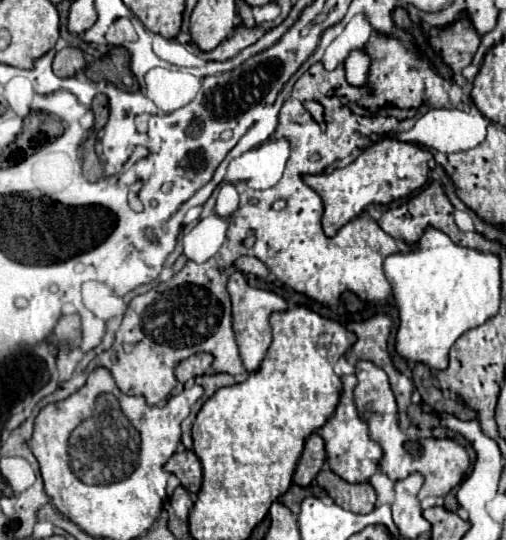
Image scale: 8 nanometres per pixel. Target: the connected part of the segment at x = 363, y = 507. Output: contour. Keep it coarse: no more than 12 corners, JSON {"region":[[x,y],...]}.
{"region":[[327,466],[317,484],[345,510],[375,508],[371,484],[349,484]]}

